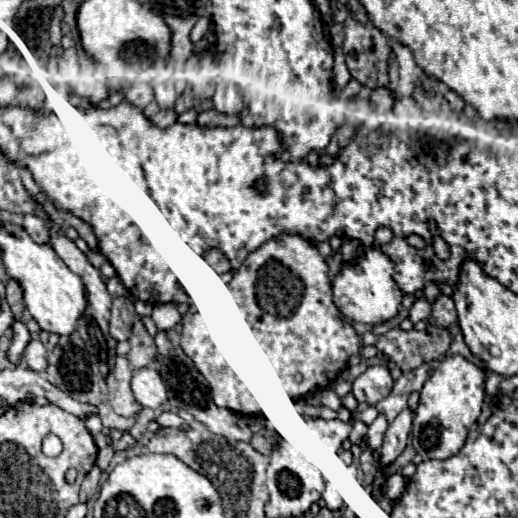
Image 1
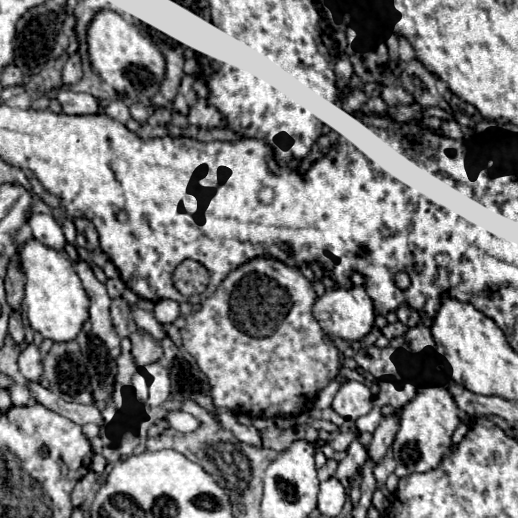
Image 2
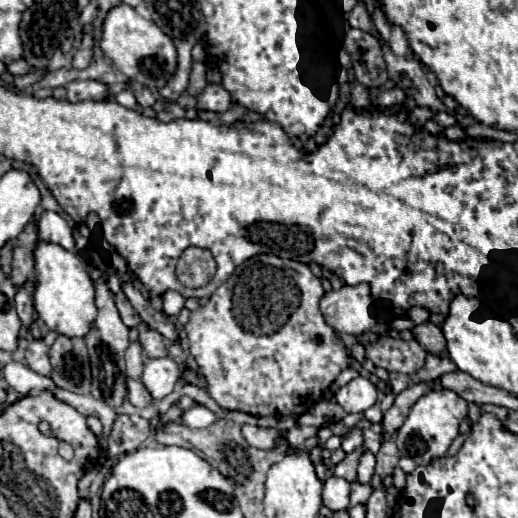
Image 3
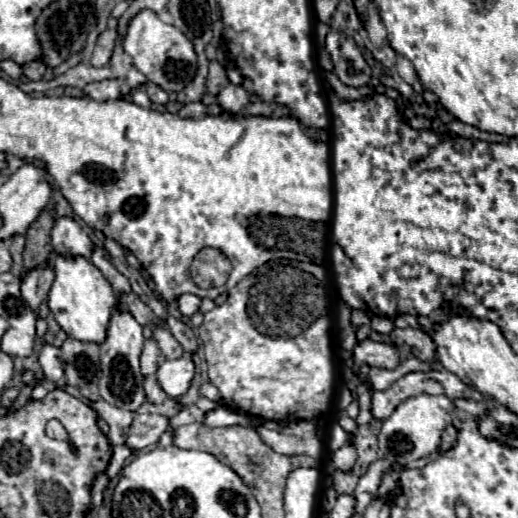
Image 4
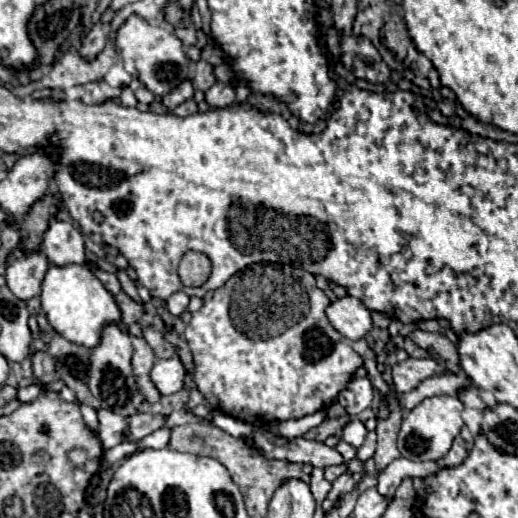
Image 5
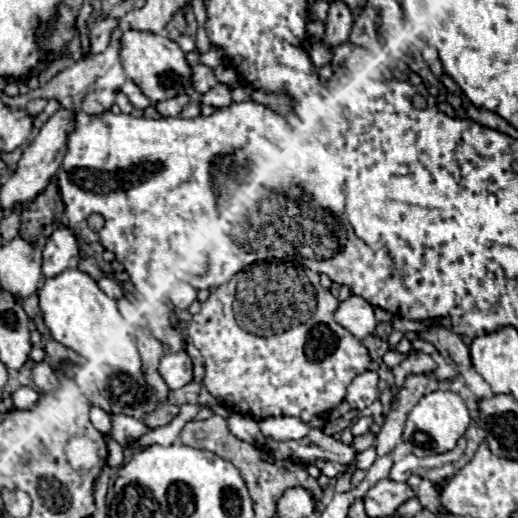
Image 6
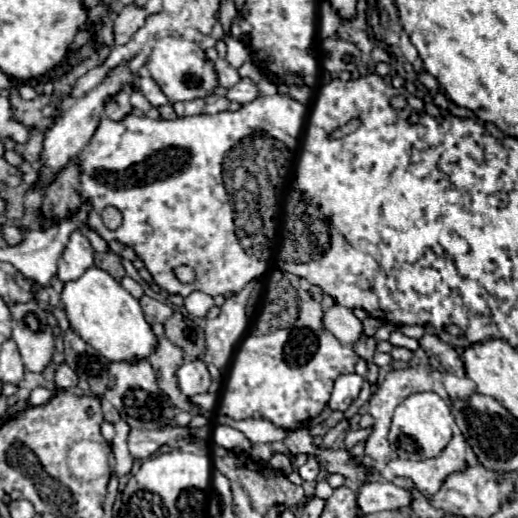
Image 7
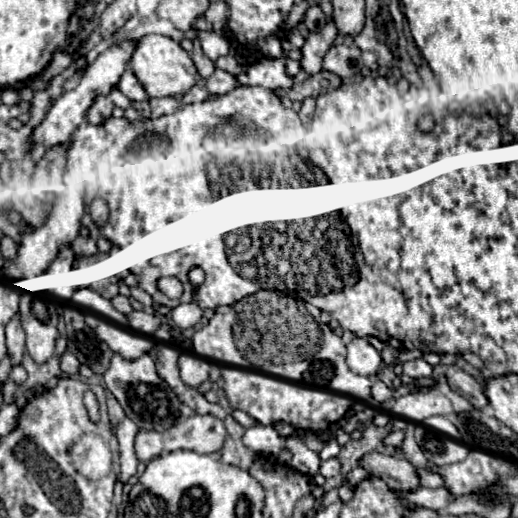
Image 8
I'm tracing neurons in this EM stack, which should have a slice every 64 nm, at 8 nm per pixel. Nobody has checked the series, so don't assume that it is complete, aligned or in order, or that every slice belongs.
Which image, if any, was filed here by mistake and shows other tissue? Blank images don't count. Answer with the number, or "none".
none

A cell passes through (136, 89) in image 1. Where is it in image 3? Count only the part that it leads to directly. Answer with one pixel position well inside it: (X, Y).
(126, 98)

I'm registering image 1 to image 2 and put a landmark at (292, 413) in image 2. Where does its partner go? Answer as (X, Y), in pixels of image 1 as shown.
(311, 402)

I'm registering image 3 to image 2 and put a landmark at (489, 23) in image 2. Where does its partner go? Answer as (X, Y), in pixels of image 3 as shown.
(486, 28)

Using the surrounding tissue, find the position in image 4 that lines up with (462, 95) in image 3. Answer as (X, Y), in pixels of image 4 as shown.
(443, 95)

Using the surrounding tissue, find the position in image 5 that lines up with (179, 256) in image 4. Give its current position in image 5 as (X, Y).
(165, 256)

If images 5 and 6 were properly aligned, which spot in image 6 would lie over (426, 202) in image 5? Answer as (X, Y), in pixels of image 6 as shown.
(431, 197)

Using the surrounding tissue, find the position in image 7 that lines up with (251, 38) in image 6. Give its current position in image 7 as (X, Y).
(272, 36)

